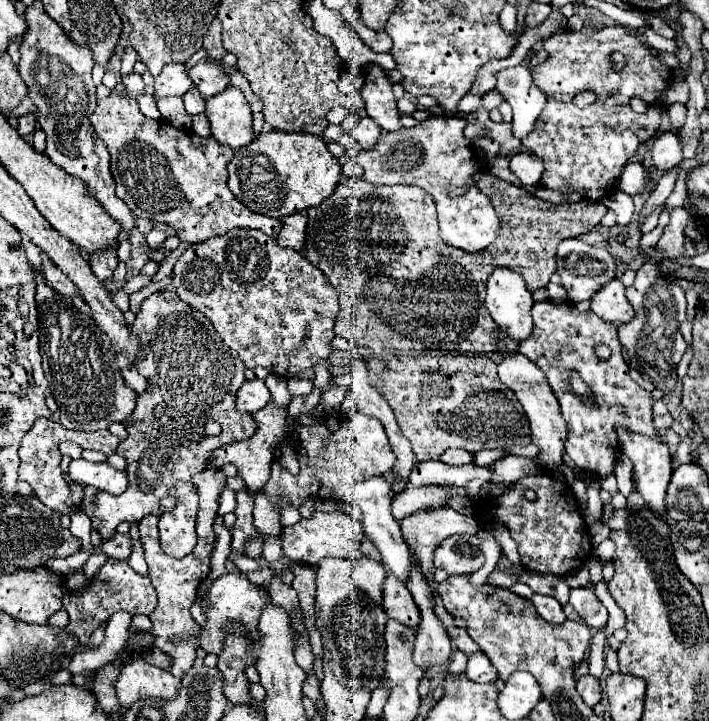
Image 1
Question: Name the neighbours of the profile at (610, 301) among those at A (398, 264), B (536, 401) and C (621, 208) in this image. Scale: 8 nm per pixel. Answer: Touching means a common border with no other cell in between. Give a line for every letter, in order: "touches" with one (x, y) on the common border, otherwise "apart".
A: apart
B: apart
C: apart

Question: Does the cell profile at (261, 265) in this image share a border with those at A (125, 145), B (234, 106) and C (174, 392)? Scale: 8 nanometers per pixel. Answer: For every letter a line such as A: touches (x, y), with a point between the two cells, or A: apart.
A: touches (234, 228)
B: apart
C: touches (211, 324)

